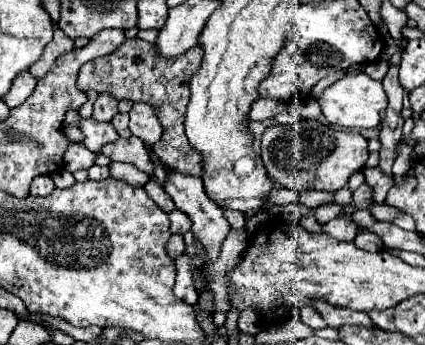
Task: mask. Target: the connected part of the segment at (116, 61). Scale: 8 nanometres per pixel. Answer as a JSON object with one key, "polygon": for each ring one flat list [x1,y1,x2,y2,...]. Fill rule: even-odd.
{"polygon":[[140,38,126,40,120,48,116,48,112,54,94,58,86,62,80,68,78,76,78,88,84,92,96,90,98,94,108,92,118,100,132,100,132,102,146,102,158,108,158,118,164,128,164,136,152,146,160,162,168,168,176,168,178,172,186,172,192,176,202,176,202,158,192,146,188,144,188,138,184,134,184,116,186,116,186,104,190,98,188,82,192,74,200,68,202,60,202,48,190,48,178,58,172,60,160,60,156,54,154,44,144,42]]}

